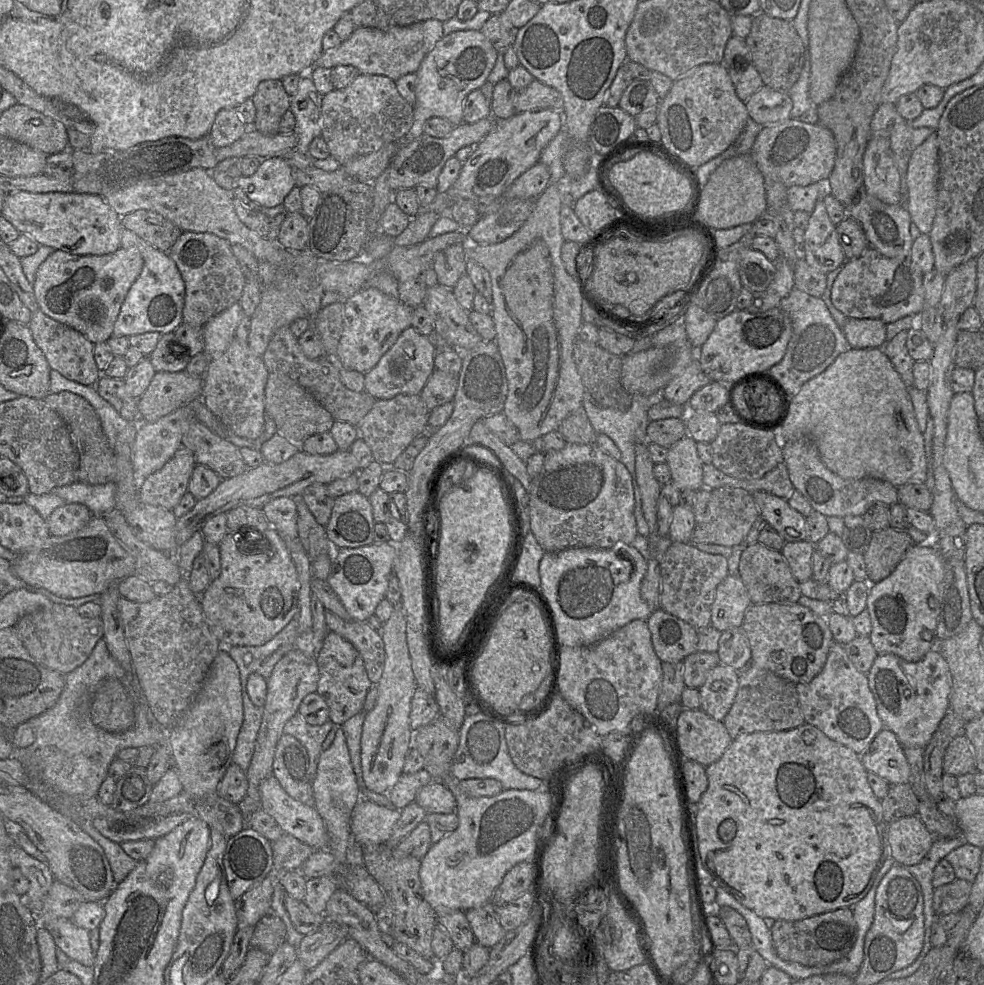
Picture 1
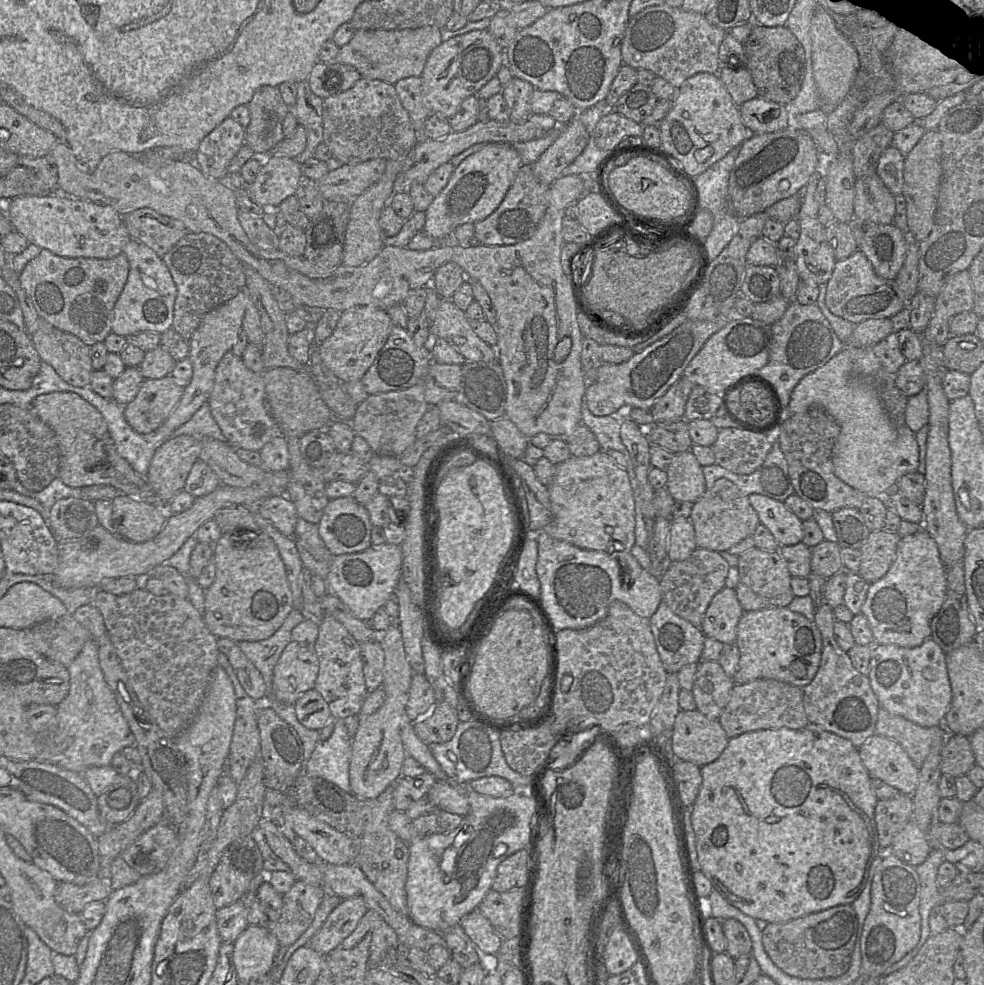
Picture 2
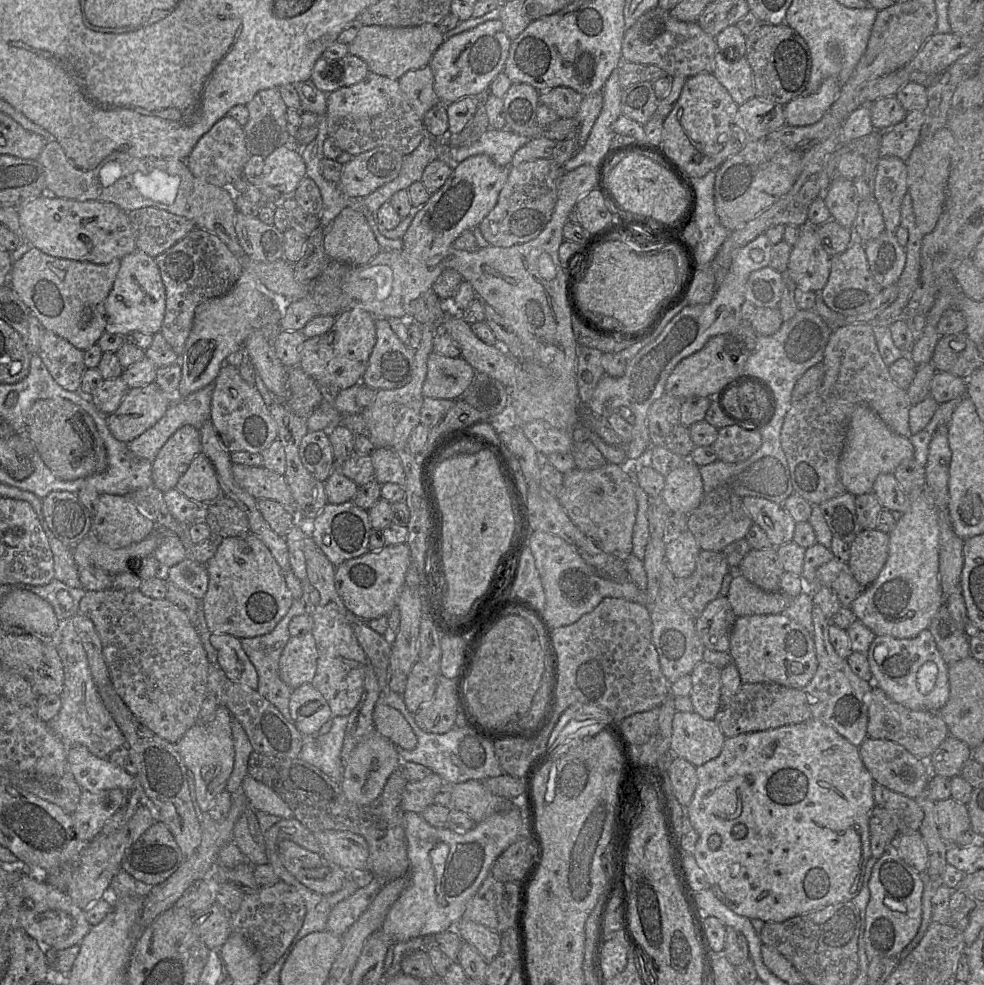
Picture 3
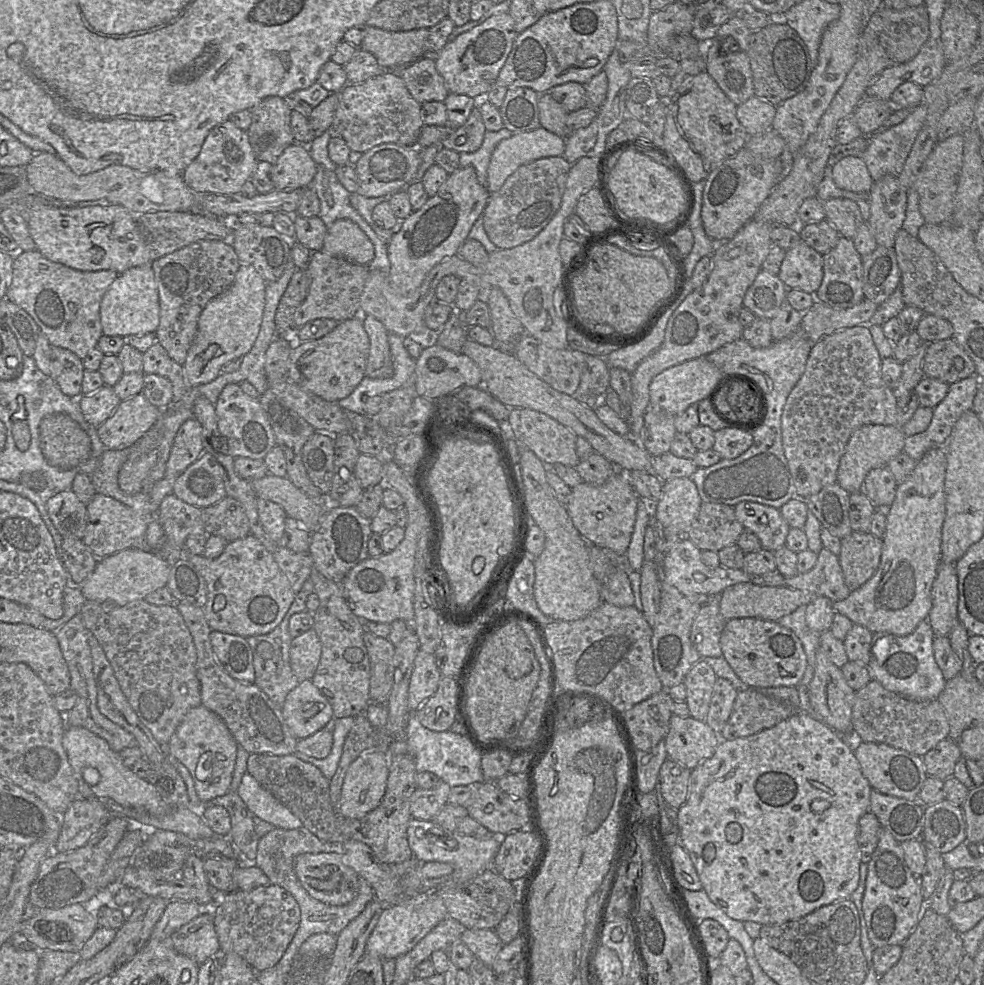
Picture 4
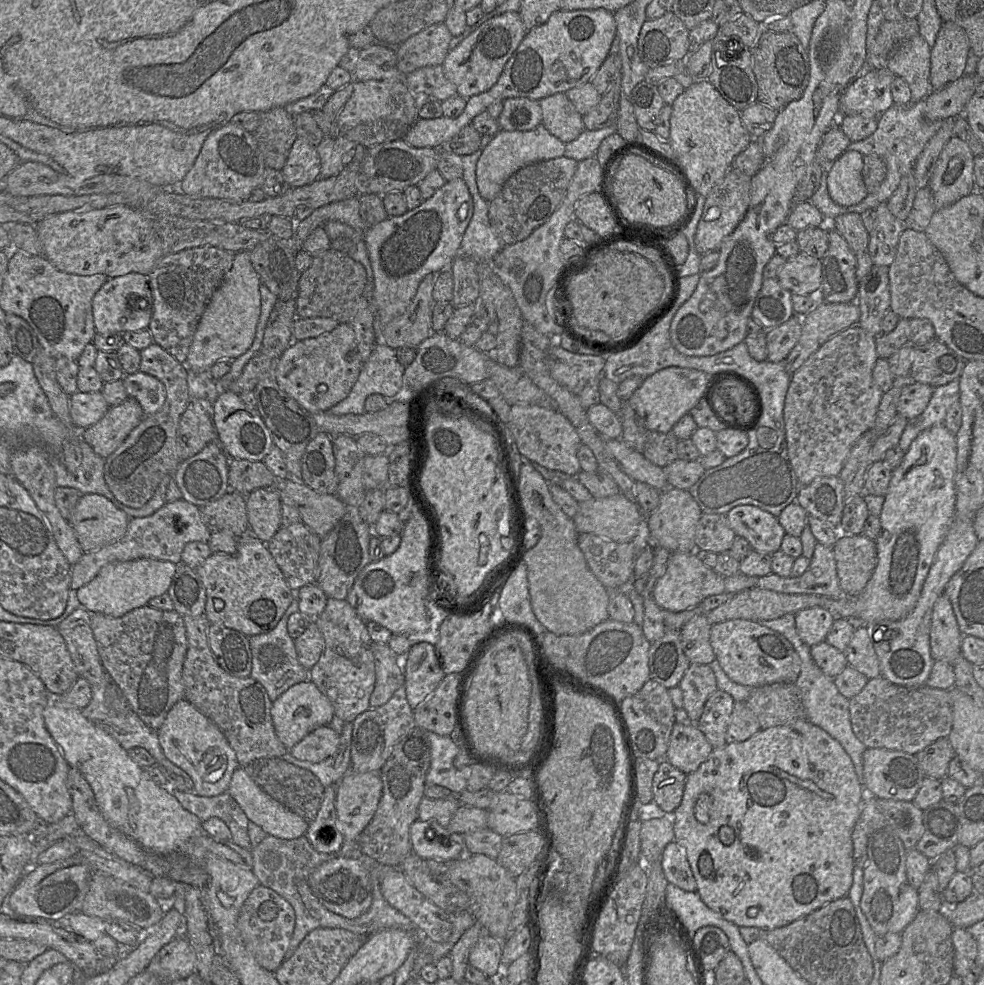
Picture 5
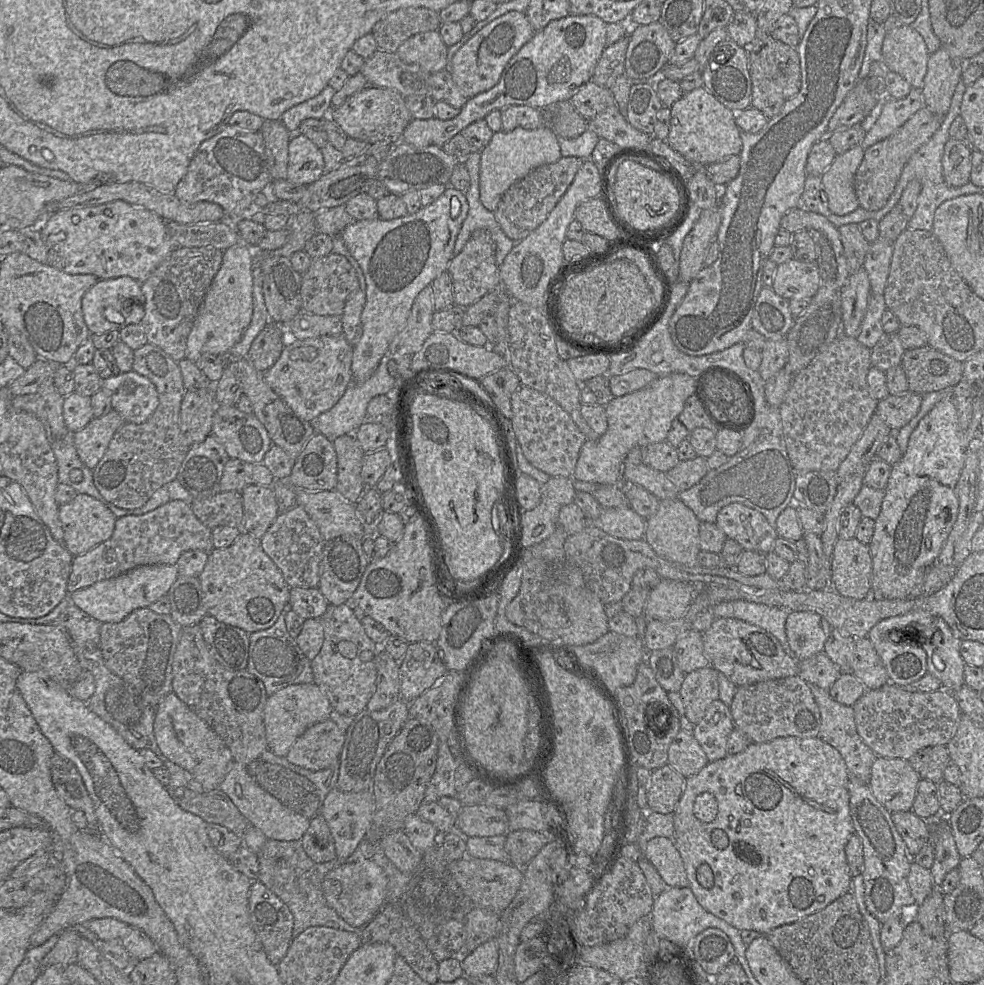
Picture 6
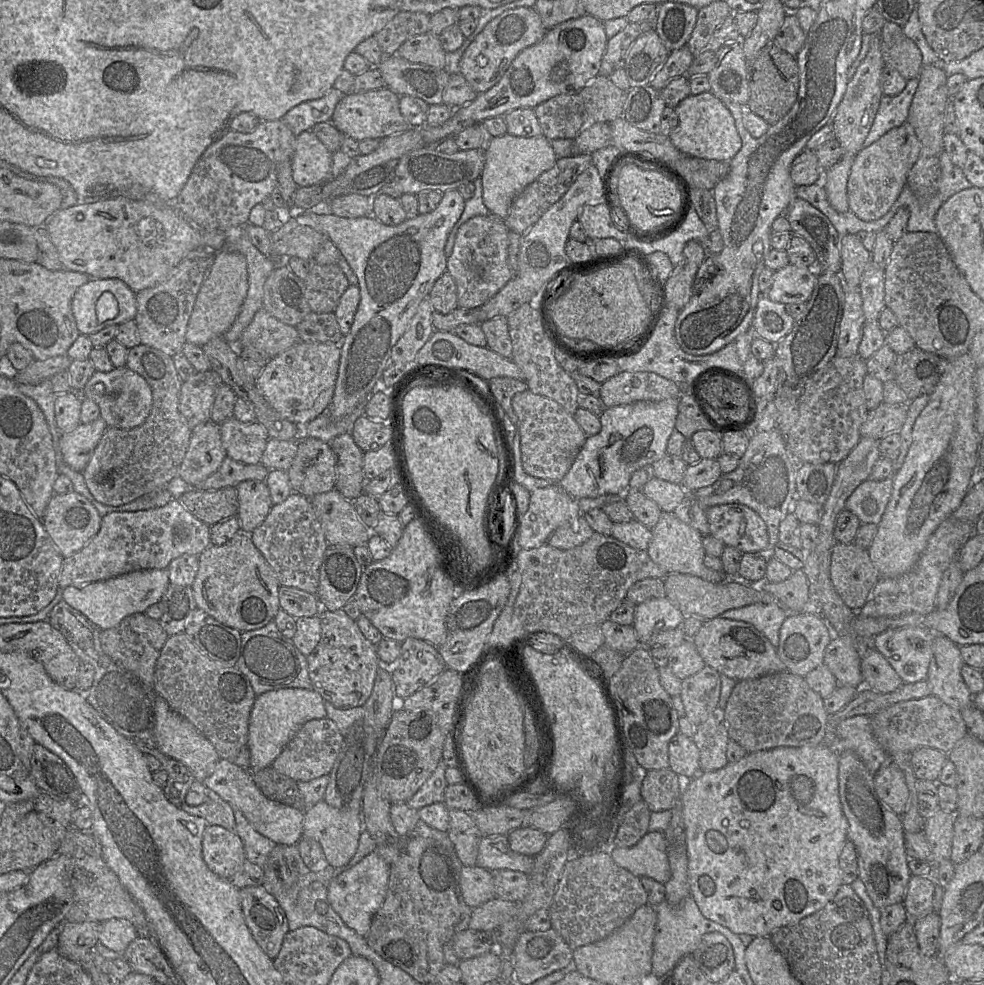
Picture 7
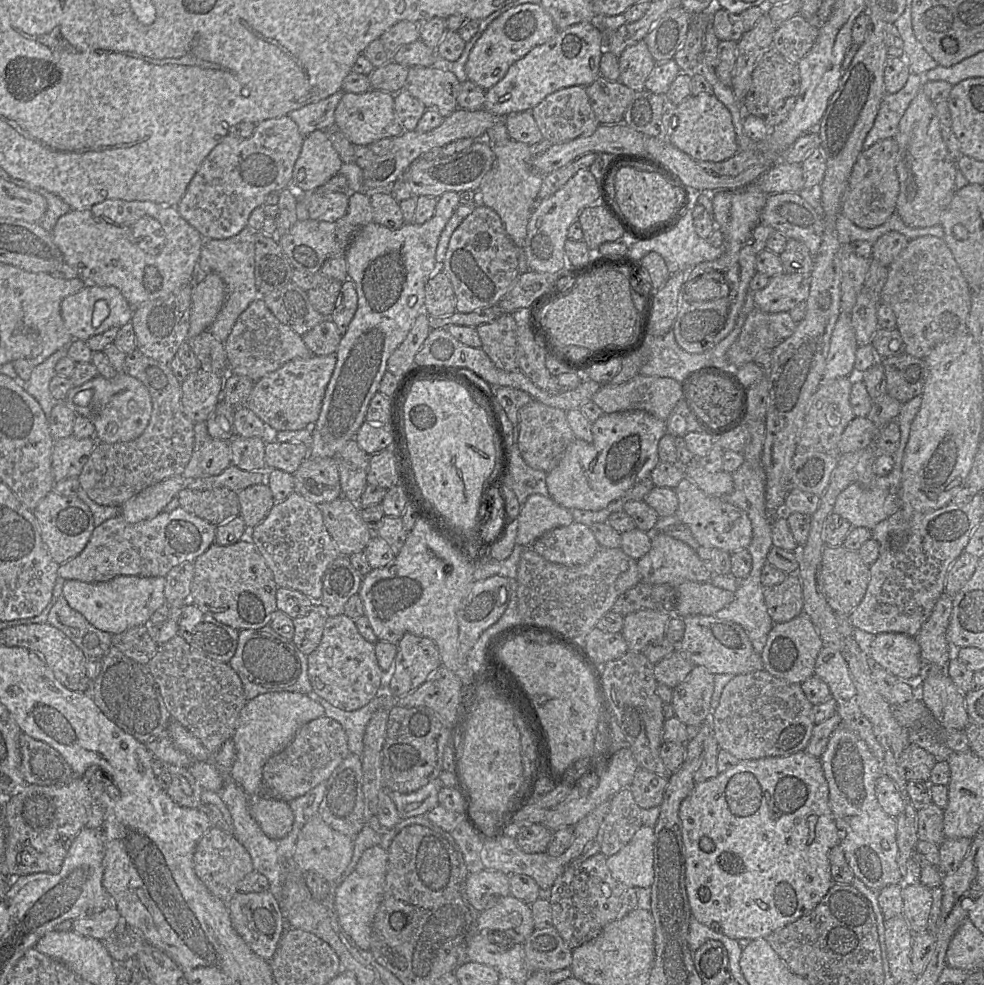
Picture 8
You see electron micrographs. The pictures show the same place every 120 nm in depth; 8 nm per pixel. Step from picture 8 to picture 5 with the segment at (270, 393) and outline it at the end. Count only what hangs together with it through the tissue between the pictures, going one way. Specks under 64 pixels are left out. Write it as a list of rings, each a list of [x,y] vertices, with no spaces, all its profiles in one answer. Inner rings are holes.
[[[341,323],[331,332],[301,341],[292,334],[289,345],[275,361],[273,377],[304,410],[311,414],[328,411],[349,395],[363,366],[355,332],[349,323]]]

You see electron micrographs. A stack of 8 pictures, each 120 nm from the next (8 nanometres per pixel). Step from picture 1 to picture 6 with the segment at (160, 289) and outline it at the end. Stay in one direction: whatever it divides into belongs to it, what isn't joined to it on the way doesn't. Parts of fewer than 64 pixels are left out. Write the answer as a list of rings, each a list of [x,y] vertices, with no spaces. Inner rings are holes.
[[[122,276],[98,280],[82,297],[81,308],[84,321],[91,335],[101,335],[111,330],[120,330],[129,324],[140,324],[144,316],[144,296],[141,283]]]

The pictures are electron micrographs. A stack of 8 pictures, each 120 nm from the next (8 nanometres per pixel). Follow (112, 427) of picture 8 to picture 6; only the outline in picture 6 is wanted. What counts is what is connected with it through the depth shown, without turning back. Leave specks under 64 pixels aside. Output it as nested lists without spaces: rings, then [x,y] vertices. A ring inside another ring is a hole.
[[[134,371],[104,379],[101,390],[110,397],[112,410],[119,413],[125,423],[144,423],[158,406],[153,383]]]

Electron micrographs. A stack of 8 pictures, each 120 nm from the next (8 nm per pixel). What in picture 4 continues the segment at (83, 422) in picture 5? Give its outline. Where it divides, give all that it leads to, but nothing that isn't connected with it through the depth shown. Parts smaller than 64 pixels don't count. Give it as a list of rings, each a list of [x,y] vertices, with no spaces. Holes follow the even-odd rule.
[[[107,385],[94,393],[78,397],[84,419],[95,427],[101,425],[113,413],[120,401],[113,388]]]

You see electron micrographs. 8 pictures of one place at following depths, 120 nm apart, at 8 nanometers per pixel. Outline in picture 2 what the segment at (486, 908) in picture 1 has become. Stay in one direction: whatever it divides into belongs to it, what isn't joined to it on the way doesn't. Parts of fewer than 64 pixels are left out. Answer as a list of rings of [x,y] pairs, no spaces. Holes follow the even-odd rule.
[[[475,909],[464,916],[459,925],[480,952],[484,954],[497,954],[504,939],[479,910]]]

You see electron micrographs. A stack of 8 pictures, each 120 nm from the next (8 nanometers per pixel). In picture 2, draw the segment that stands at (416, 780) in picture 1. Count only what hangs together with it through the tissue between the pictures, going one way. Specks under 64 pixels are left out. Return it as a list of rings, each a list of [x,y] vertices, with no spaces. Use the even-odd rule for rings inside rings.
[[[429,772],[416,777],[400,777],[394,784],[394,809],[406,811],[415,801],[428,793],[437,779]]]

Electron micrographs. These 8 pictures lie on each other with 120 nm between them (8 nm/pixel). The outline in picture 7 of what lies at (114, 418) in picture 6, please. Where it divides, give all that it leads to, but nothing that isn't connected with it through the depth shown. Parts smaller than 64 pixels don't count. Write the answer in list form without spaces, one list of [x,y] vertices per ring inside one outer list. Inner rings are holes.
[[[102,418],[89,424],[80,424],[72,432],[62,434],[59,446],[65,463],[82,473],[108,426]]]

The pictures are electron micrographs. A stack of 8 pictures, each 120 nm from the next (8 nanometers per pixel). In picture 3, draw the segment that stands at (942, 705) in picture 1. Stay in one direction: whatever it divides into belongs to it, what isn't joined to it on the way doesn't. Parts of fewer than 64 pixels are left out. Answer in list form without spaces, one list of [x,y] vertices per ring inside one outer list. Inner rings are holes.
[[[929,629],[912,638],[895,638],[876,635],[867,651],[867,658],[873,676],[873,684],[880,687],[888,697],[912,710],[939,712],[949,697],[948,665],[941,657]]]

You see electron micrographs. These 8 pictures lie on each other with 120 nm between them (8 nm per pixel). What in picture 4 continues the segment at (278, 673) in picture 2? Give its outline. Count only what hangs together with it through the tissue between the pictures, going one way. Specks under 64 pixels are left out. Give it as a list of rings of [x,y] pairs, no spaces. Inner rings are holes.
[[[315,629],[292,639],[290,663],[298,681],[313,681],[322,657],[323,645]]]

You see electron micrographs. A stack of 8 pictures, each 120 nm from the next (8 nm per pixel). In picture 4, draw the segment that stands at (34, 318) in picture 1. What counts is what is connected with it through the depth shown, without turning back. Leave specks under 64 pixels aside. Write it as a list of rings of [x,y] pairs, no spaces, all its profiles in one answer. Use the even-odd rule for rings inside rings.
[[[58,346],[50,348],[51,378],[67,396],[78,398],[82,395],[81,383],[84,367],[76,354]]]

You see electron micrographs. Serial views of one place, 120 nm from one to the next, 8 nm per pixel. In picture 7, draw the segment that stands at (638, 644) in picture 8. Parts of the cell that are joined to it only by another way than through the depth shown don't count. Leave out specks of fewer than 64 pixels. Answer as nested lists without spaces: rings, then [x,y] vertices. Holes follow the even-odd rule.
[[[667,597],[654,598],[636,605],[632,626],[641,645],[655,632],[682,626],[684,618],[683,613]]]

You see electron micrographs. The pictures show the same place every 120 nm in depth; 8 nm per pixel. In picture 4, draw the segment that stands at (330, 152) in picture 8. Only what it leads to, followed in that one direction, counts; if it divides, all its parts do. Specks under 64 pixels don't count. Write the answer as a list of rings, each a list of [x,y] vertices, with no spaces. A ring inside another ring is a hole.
[[[291,142],[270,170],[274,190],[299,189],[308,183],[314,165],[305,144]]]

